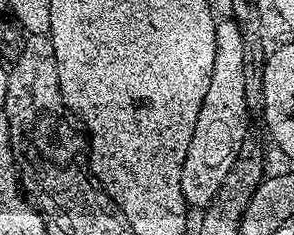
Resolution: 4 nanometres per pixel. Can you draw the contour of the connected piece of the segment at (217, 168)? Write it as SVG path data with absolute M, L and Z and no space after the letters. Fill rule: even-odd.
M218 36L211 87L207 91L207 99L201 109L193 142L181 172L185 200L192 208L194 205L197 211L210 206L219 195L224 181L242 156L241 148L249 137L249 77L241 73L244 65L247 65L247 53L244 48L241 50L240 39Z

